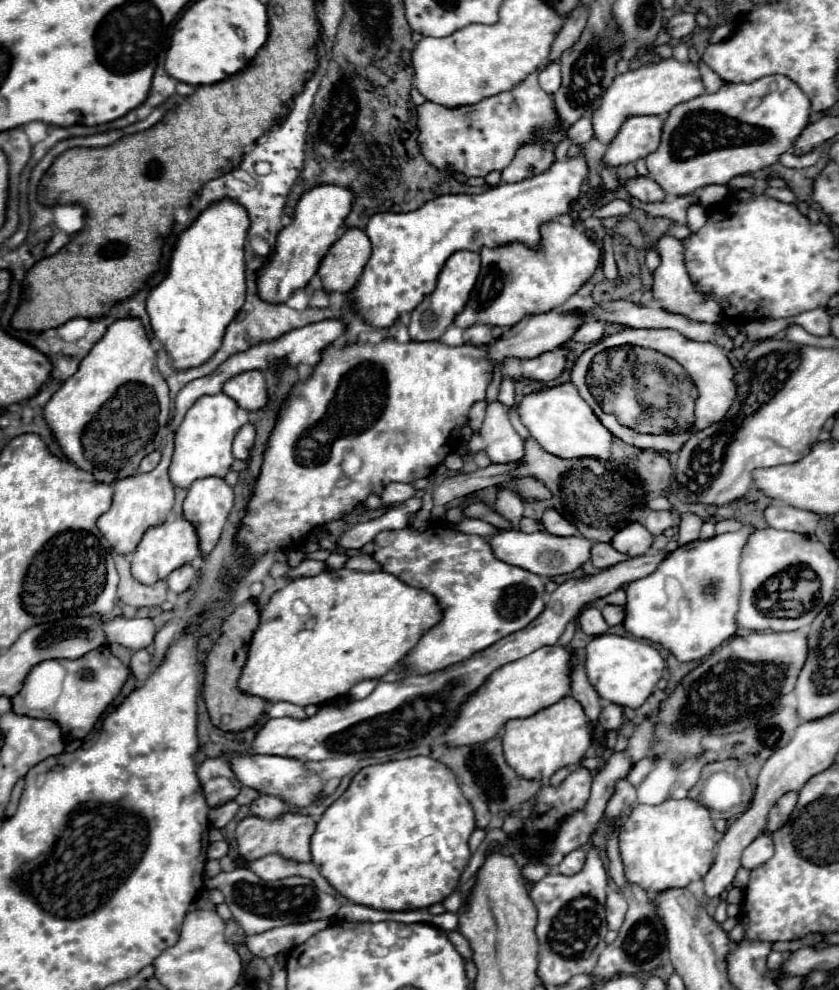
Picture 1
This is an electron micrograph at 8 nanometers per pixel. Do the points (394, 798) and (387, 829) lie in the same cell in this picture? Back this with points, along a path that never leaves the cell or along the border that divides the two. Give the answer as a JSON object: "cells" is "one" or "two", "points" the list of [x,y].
{"cells":"one","points":[[387,812]]}

